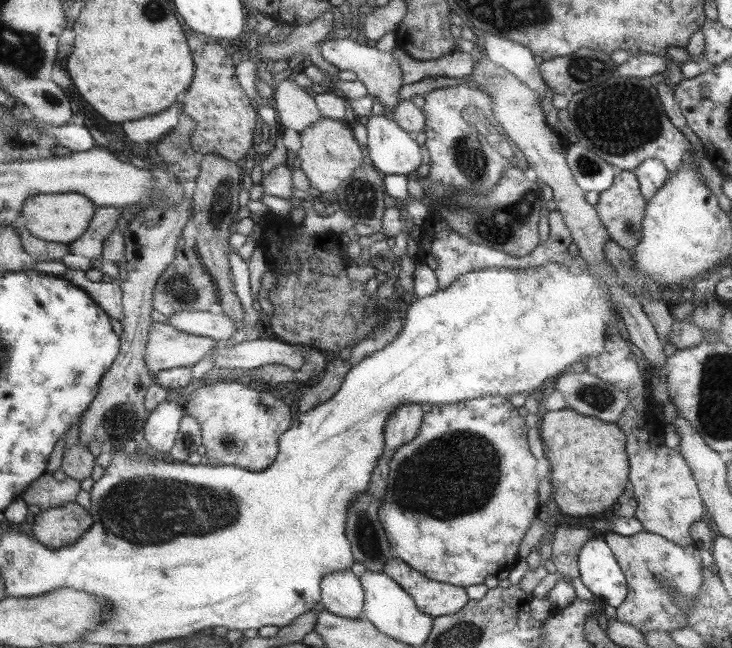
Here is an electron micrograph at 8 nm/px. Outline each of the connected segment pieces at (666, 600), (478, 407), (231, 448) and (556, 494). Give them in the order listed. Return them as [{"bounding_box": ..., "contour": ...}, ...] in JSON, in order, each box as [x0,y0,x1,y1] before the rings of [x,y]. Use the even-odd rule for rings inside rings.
[{"bounding_box":[603,531,703,632],"contour":[[[647,531],[633,536],[619,536],[605,532],[603,540],[614,551],[618,565],[626,578],[629,592],[622,604],[615,608],[614,620],[628,624],[641,632],[660,630],[668,632],[688,626],[688,608],[694,608],[694,596],[700,592],[703,575],[699,549],[693,544],[679,546],[661,535]],[[666,590],[676,590],[680,601],[676,601]]]},{"bounding_box":[378,396,539,589],"contour":[[[482,396],[455,404],[432,405],[430,411],[423,413],[417,437],[396,449],[389,460],[387,488],[378,518],[392,555],[427,579],[464,589],[483,584],[487,576],[496,577],[513,564],[519,542],[537,516],[539,476],[535,464],[527,446],[524,418],[509,404],[508,397]]]},{"bounding_box":[182,379,291,471],"contour":[[[237,379],[234,380],[215,380],[214,382],[206,381],[204,385],[196,388],[191,395],[182,402],[186,413],[189,416],[192,416],[200,426],[201,431],[201,445],[205,447],[205,455],[204,460],[206,463],[211,466],[220,466],[220,465],[232,465],[237,467],[242,467],[243,470],[249,471],[263,471],[267,469],[273,462],[274,458],[278,455],[278,440],[282,437],[283,433],[286,433],[286,430],[290,428],[289,424],[291,424],[291,410],[289,410],[289,406],[285,406],[279,398],[275,398],[275,396],[271,396],[269,392],[259,392],[259,386],[255,390],[251,390],[251,388],[247,388],[247,382],[241,386],[241,384],[237,384]]]},{"bounding_box":[539,408,627,516],"contour":[[[563,408],[544,410],[539,419],[539,436],[545,446],[545,458],[549,460],[553,500],[567,516],[591,516],[605,512],[623,492],[627,482],[626,436],[616,423],[582,415]]]}]

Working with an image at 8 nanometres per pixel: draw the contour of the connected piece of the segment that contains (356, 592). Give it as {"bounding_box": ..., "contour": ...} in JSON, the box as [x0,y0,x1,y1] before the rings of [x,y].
{"bounding_box":[321,570,365,618],"contour":[[[335,570],[325,575],[321,586],[321,607],[341,618],[358,618],[362,614],[365,591],[350,570]]]}

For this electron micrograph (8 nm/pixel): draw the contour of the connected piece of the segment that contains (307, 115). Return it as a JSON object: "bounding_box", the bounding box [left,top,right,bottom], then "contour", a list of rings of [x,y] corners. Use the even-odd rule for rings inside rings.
{"bounding_box":[271,79,321,132],"contour":[[[283,79],[276,83],[271,103],[276,112],[277,123],[283,129],[291,128],[291,130],[299,132],[321,117],[313,98],[295,81],[289,79]]]}

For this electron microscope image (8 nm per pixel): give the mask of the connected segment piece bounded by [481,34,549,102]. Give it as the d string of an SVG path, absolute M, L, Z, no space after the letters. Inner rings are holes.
M485 34L481 52L491 62L519 78L529 87L529 90L539 92L539 102L541 96L549 91L538 72L538 65L535 64L533 59L534 54L531 54L526 46L505 40L505 38L499 38L499 36L493 36L493 34L491 36Z

